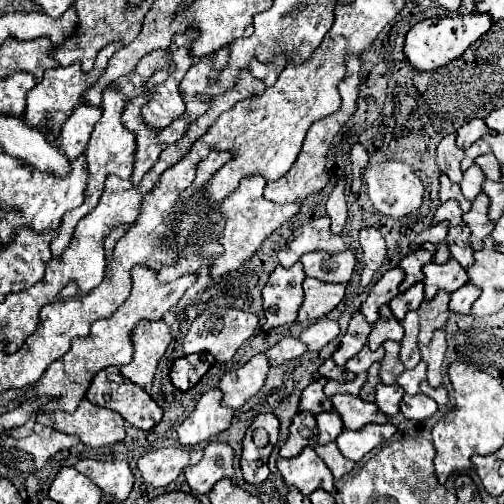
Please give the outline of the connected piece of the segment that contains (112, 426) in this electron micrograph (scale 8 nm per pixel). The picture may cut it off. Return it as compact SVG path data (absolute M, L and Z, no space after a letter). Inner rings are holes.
M82 399L74 413L40 413L38 423L48 425L60 433L80 437L90 447L106 447L124 439L124 419L106 407L94 407L88 399Z

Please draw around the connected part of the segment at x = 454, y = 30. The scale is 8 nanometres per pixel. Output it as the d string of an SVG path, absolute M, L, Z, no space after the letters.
M472 13L472 15L458 15L458 17L436 17L436 19L426 19L414 25L404 43L404 55L408 63L416 71L434 71L442 65L448 65L450 61L458 59L480 35L484 35L492 25L490 15L484 13Z

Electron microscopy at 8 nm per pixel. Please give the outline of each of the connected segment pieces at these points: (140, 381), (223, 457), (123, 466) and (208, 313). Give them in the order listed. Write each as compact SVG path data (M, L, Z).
M142 321L136 323L130 341L134 343L132 363L122 365L120 371L132 383L146 387L152 383L160 357L170 345L170 327L164 321Z
M220 441L208 443L200 463L186 467L184 475L194 493L208 493L216 481L234 477L234 449Z
M82 459L76 463L76 469L92 479L102 493L124 501L134 485L134 473L128 467L128 461L94 461Z
M214 307L214 309L206 309L202 315L198 315L186 337L184 337L184 355L190 355L190 353L210 353L214 355L216 361L220 363L228 363L234 353L238 351L238 347L248 339L252 337L254 329L258 325L258 317L252 315L252 313L246 313L246 311L240 311L240 309L232 309L232 307Z

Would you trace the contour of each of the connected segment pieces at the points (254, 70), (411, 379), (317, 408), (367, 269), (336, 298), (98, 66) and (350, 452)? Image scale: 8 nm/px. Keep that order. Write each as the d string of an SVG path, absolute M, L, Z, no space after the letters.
M278 57L276 61L272 61L272 63L260 63L260 61L252 61L250 63L250 73L256 77L256 79L260 79L260 81L264 81L268 87L270 85L274 85L274 81L278 79L278 75L280 75L280 71L286 67L286 57Z
M420 361L414 369L404 371L398 379L396 385L400 385L408 395L416 395L420 391L420 383L426 379L426 363Z
M320 377L318 381L312 381L304 389L304 393L300 397L300 411L310 411L310 413L318 415L318 413L324 413L324 411L330 411L332 409L332 401L322 391L326 383L328 381L324 377Z
M366 227L366 229L360 231L360 245L362 245L362 251L364 251L364 269L362 269L362 277L360 277L360 287L366 289L372 281L372 277L376 275L376 271L384 263L386 243L384 243L378 229Z
M304 279L304 303L298 311L298 321L322 319L330 313L344 297L346 285L342 283L322 283L318 279Z
M110 43L106 49L102 49L102 51L98 53L96 63L94 63L94 67L92 67L90 73L82 73L78 63L72 63L72 65L68 65L68 67L48 69L48 71L44 73L44 79L42 79L34 89L30 89L28 95L26 95L26 111L24 111L24 115L22 115L22 119L26 121L26 125L28 125L28 127L36 127L36 129L38 129L38 127L46 127L46 129L50 129L50 133L52 133L54 137L58 137L58 135L60 135L60 129L62 129L62 125L64 125L64 121L72 115L72 109L80 105L82 91L86 91L86 89L90 89L90 87L94 85L94 81L104 73L108 59L110 59L118 49L120 49L120 43Z
M370 423L358 431L344 429L338 435L336 443L346 459L352 459L358 463L366 453L370 453L374 447L378 447L380 443L390 439L394 433L396 433L396 427L392 423L384 423L384 425Z

